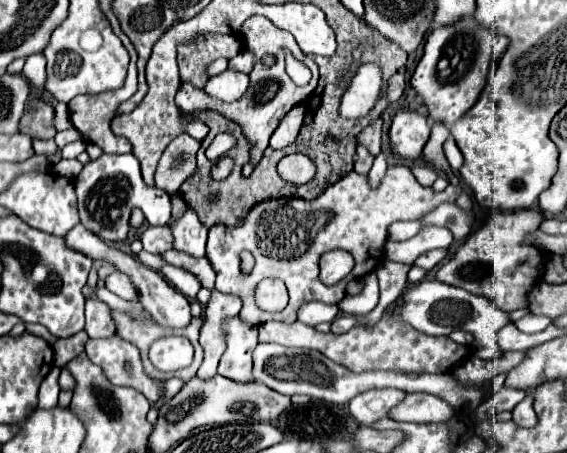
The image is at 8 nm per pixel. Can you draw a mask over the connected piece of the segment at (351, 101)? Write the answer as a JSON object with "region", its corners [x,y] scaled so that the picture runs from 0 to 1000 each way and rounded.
{"region":[[[640,141],[616,181],[605,208],[598,252],[605,260],[644,256],[665,225],[672,203],[672,155],[665,141]]]}

